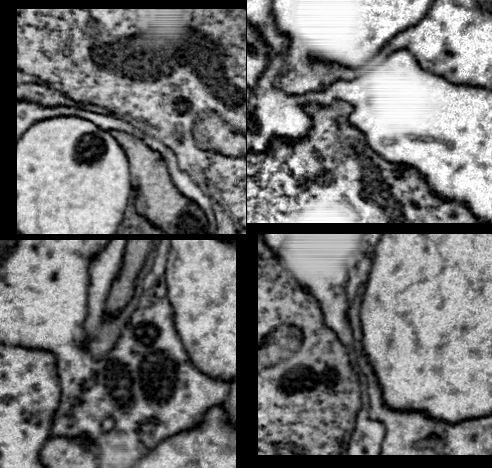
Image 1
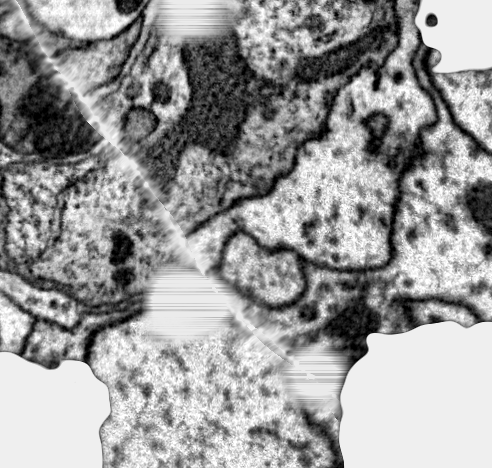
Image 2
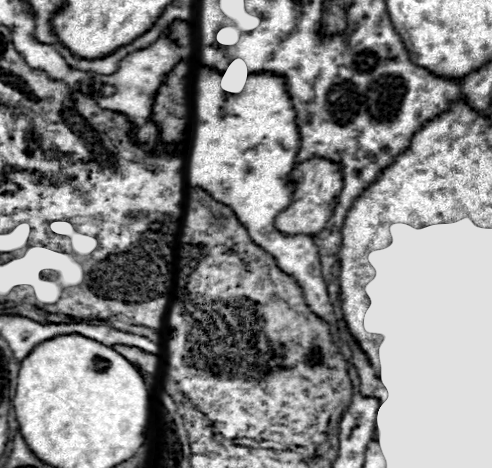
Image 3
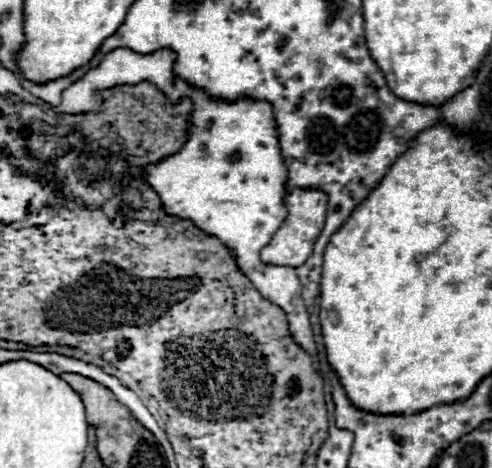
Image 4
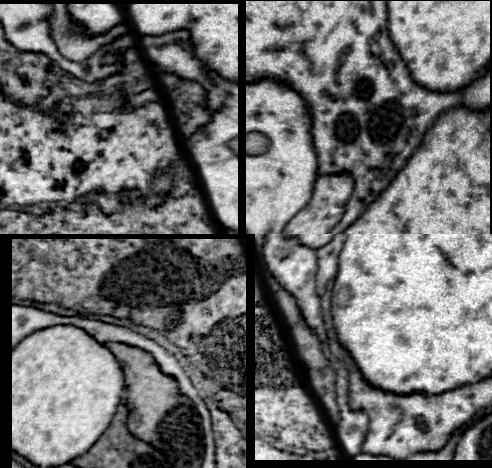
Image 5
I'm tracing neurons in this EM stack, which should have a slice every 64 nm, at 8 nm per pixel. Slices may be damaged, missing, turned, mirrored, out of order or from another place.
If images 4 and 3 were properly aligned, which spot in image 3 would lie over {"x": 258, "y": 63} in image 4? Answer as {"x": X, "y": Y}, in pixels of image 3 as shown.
{"x": 277, "y": 29}

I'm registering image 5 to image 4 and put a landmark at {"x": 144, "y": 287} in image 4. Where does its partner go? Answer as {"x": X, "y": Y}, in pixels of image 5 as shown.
{"x": 202, "y": 263}

